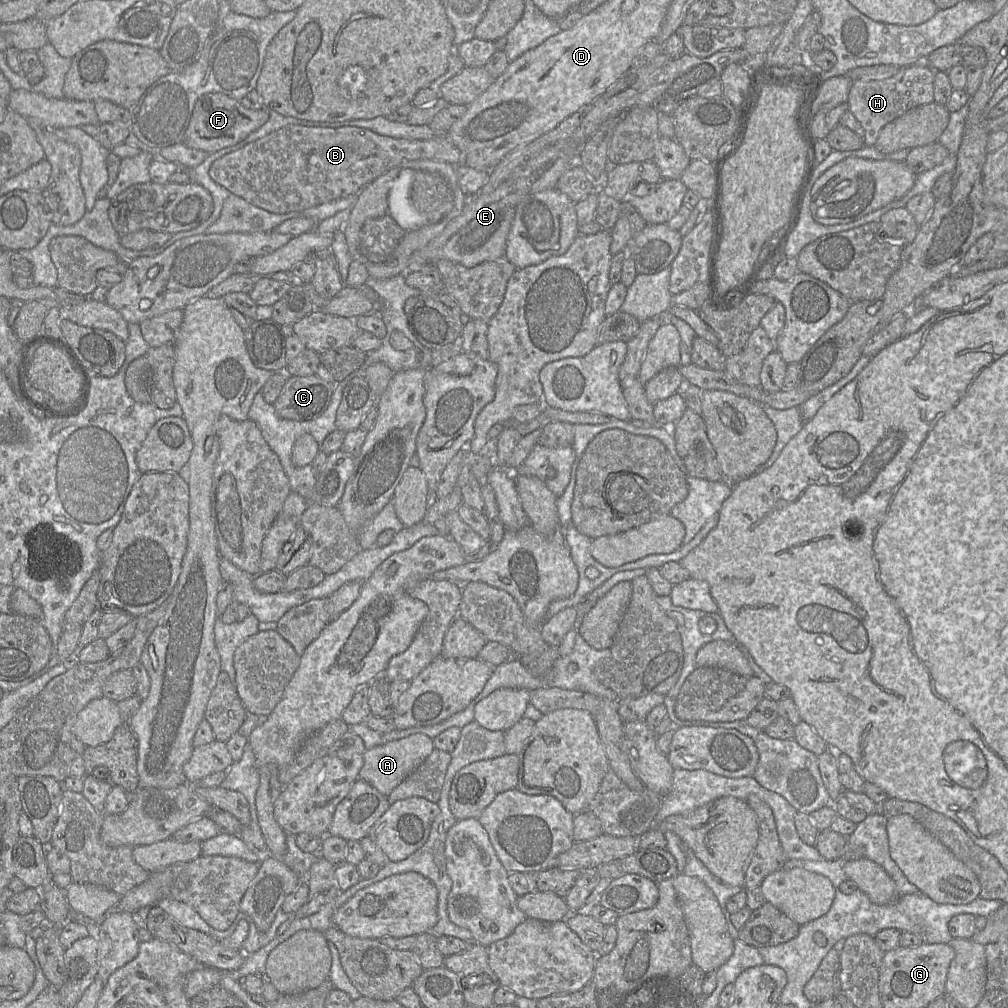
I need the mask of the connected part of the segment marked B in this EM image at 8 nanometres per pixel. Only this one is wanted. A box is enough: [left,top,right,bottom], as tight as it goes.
[209,125,465,214]

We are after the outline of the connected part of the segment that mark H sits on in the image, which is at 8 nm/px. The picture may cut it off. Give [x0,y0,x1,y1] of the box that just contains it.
[848,62,934,146]

